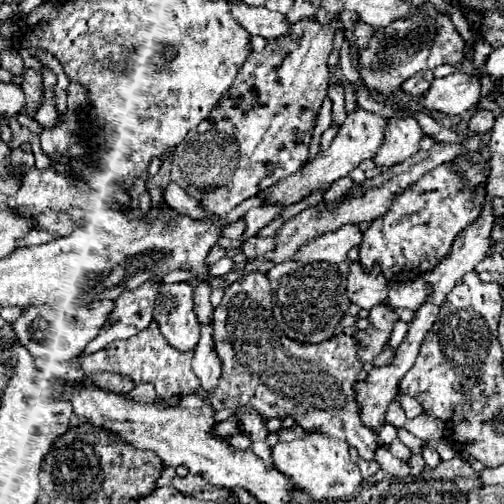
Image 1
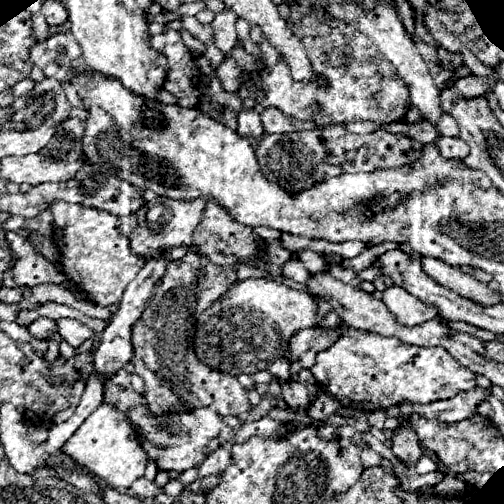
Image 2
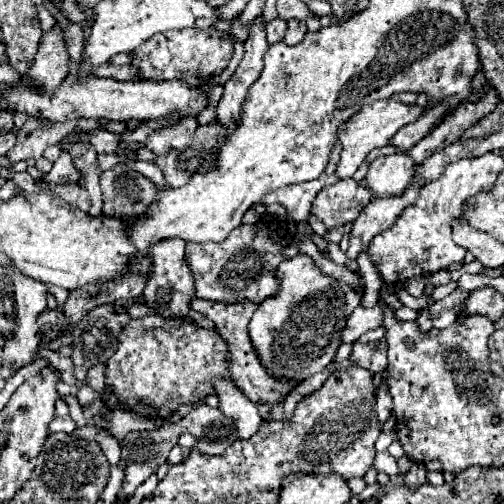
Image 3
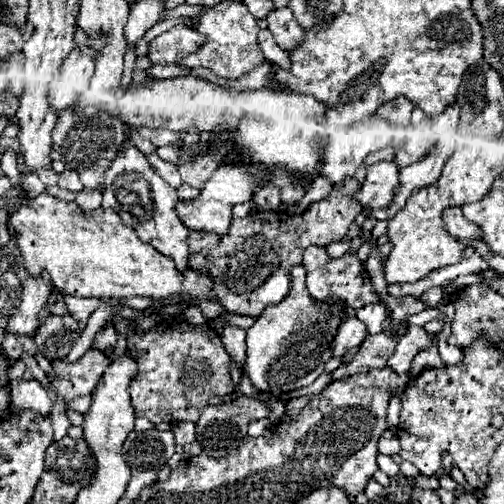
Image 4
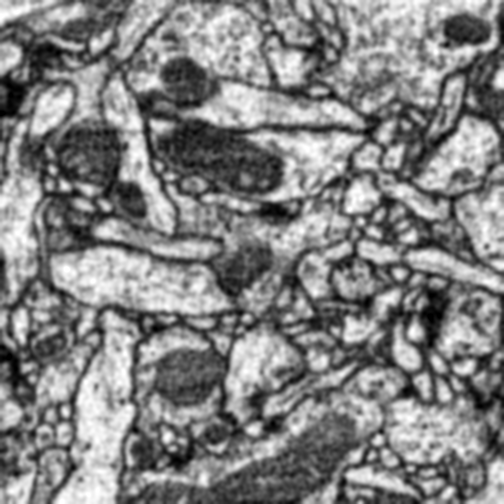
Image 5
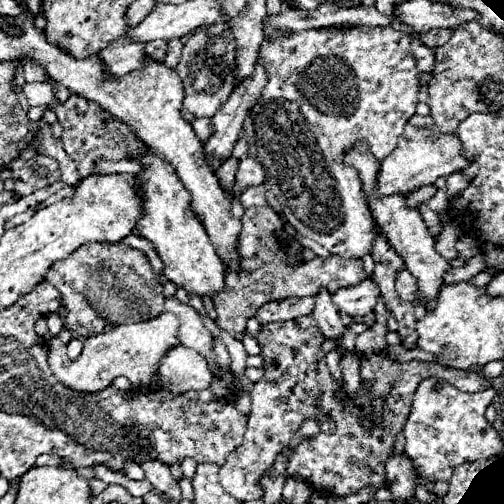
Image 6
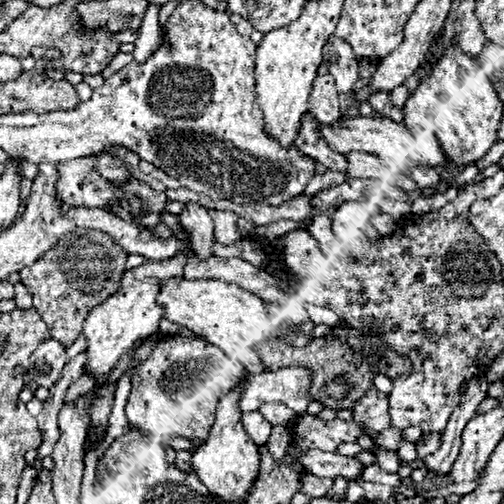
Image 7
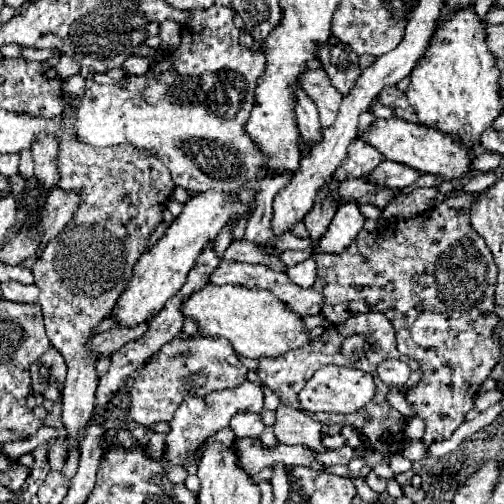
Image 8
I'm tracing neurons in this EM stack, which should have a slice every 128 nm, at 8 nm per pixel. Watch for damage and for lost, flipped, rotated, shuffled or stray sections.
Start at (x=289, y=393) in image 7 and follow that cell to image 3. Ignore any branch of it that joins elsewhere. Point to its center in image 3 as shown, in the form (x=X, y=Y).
(x=363, y=320)

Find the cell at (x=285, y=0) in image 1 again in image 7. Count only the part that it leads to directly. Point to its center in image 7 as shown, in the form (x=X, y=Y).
(x=288, y=58)

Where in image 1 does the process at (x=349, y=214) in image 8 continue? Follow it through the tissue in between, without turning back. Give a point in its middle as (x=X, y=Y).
(x=404, y=136)

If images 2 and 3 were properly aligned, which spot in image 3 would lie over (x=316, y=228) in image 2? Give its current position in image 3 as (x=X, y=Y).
(x=274, y=187)

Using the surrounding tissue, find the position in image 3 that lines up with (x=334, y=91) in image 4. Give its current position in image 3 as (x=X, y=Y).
(x=339, y=91)

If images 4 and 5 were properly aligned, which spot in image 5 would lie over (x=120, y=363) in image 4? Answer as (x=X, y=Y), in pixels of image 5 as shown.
(x=115, y=362)

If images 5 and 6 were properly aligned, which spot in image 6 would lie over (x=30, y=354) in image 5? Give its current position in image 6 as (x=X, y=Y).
(x=26, y=159)

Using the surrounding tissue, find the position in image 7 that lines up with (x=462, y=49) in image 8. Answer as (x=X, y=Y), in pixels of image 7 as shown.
(x=459, y=53)

